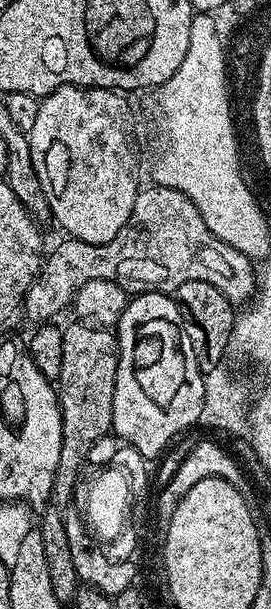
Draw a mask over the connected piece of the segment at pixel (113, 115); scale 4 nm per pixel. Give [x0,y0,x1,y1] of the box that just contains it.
[28,85,138,245]

